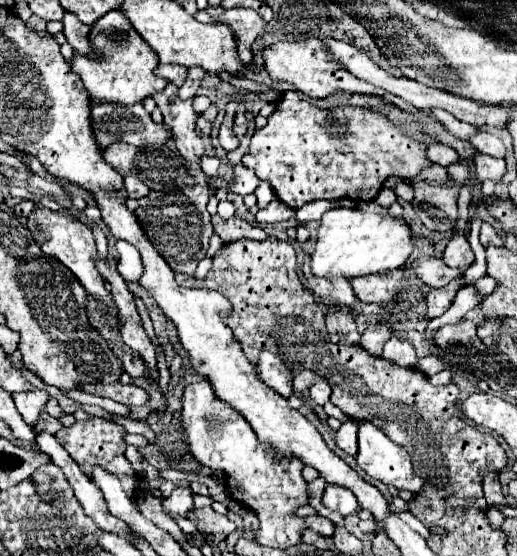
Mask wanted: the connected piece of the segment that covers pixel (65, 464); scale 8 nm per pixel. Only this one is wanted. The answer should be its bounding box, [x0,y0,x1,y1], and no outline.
[37,432,131,540]

